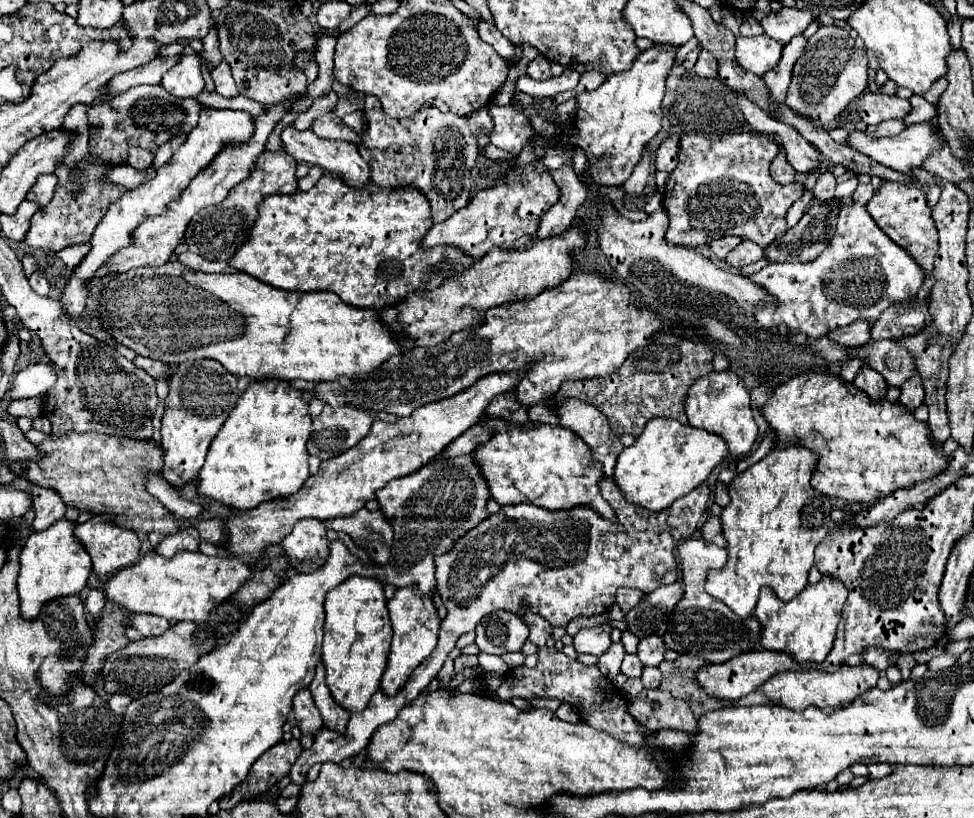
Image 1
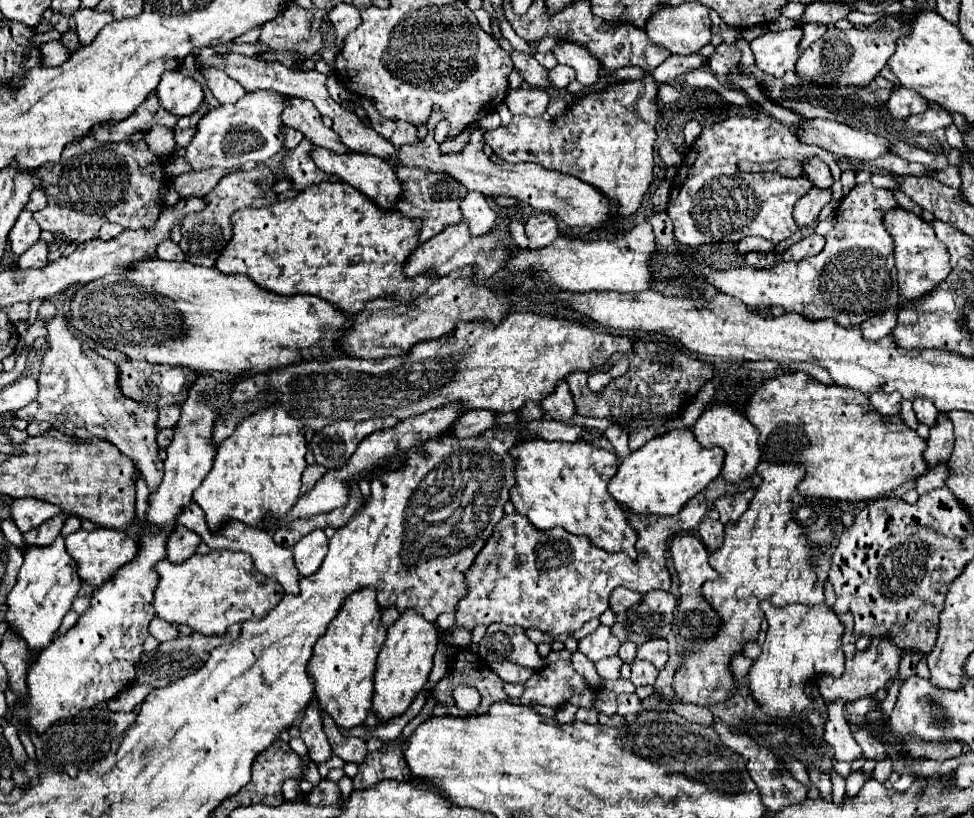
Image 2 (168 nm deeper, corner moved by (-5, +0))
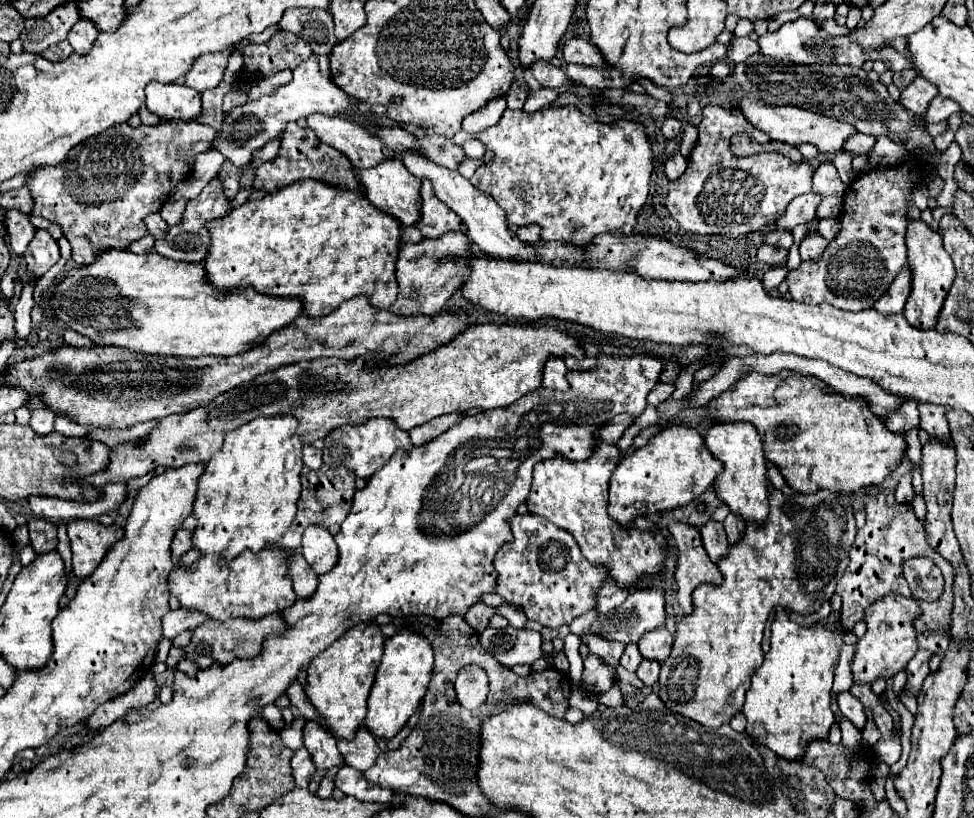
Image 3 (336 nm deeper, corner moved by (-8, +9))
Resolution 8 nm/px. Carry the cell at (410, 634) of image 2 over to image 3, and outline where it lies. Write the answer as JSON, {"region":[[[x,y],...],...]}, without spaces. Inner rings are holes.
{"region":[[[406,627],[388,637],[382,663],[376,671],[376,681],[368,697],[368,715],[364,721],[368,731],[384,739],[394,737],[420,705],[430,683],[432,669],[434,669],[432,643],[424,635],[420,635],[420,631],[416,633],[416,629]]]}

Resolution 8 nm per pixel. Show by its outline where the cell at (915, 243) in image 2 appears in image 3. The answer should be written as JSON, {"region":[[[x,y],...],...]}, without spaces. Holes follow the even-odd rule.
{"region":[[[922,219],[910,221],[906,229],[906,247],[908,247],[908,265],[912,273],[912,291],[904,307],[904,317],[908,323],[914,323],[920,329],[934,329],[936,315],[950,291],[954,281],[954,263],[942,247],[942,235],[926,225]]]}

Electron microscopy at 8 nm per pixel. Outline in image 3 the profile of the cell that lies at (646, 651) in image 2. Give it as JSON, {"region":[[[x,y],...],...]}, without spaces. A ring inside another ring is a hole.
{"region":[[[656,629],[656,631],[648,631],[648,635],[644,635],[638,641],[638,649],[642,653],[644,659],[654,659],[664,663],[672,651],[672,635],[668,629]]]}

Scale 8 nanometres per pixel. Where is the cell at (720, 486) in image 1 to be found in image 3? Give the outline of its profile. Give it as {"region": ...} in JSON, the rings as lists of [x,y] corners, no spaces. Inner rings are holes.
{"region":[[[728,513],[728,517],[724,519],[724,527],[726,527],[726,535],[728,535],[728,541],[730,543],[738,543],[742,533],[744,533],[744,519],[738,515],[738,513]]]}

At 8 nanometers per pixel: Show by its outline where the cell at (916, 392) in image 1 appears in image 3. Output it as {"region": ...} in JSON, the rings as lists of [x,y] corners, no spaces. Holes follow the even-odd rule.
{"region":[[[918,403],[920,411],[920,429],[928,431],[934,437],[950,437],[946,409],[932,403]]]}

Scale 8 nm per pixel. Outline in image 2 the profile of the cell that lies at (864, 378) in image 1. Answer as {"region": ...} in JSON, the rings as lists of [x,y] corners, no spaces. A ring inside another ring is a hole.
{"region":[[[873,392],[871,394],[871,404],[885,418],[901,414],[901,400],[903,398],[899,394],[883,394],[883,392]]]}

